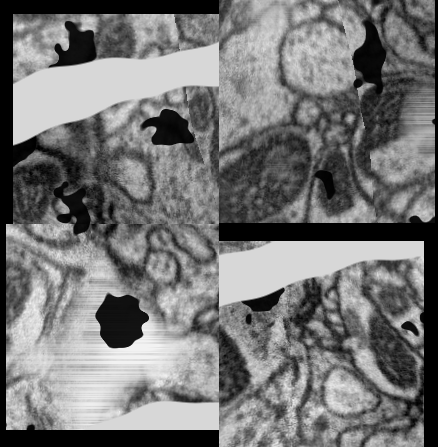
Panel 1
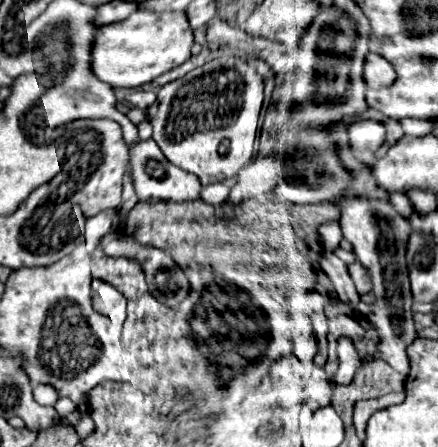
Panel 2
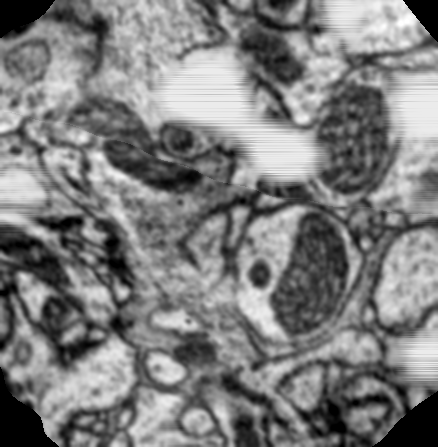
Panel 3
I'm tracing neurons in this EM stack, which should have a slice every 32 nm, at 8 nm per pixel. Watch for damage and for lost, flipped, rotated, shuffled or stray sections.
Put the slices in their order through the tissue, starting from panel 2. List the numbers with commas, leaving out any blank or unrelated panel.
2, 3, 1

